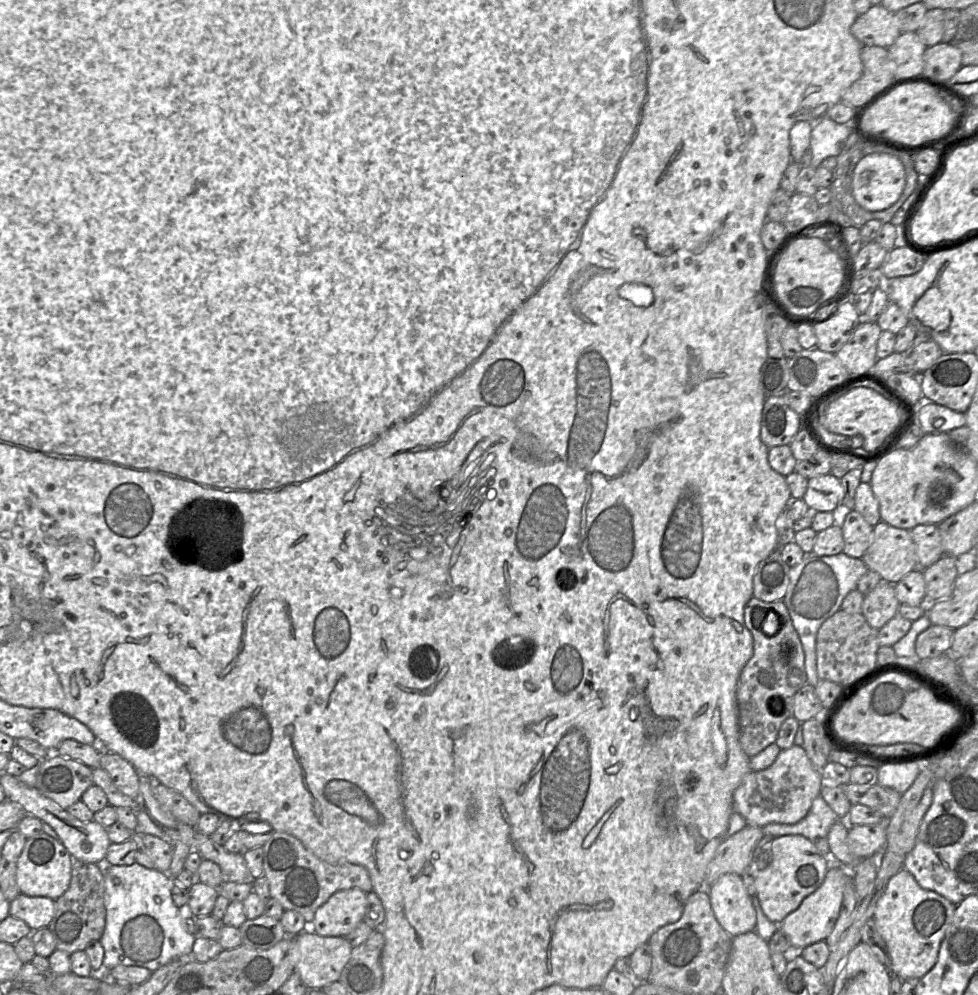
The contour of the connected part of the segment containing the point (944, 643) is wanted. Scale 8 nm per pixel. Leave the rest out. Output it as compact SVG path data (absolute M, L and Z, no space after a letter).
M931 625L916 639L915 649L919 659L933 658L947 652L952 644L956 629Z

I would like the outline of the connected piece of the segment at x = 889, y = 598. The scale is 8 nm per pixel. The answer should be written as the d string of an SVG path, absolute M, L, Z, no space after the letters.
M882 579L873 591L864 596L862 614L872 628L879 630L898 614L900 605L895 584Z

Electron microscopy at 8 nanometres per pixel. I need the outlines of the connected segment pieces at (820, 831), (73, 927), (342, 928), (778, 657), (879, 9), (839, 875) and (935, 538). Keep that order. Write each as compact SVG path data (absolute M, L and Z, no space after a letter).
M821 795L815 798L808 814L794 824L771 823L762 827L764 835L780 837L784 835L801 835L813 841L826 837L831 826L839 820L837 814L829 807Z
M73 861L69 888L54 901L54 916L47 926L54 937L57 950L70 955L85 950L90 942L100 940L106 924L104 892L104 876L99 866Z
M358 887L335 892L315 912L309 928L321 936L345 937L363 921L367 895Z
M751 597L744 620L753 637L753 655L741 671L736 699L739 742L752 758L776 741L783 722L793 716L794 695L807 684L807 673L800 637L782 600L765 602Z
M878 4L872 5L867 12L858 15L851 26L851 33L863 46L888 49L902 32L895 13Z
M834 862L831 863L821 886L808 895L795 911L778 924L778 929L784 932L794 949L801 950L815 942L824 941L831 933L840 914L844 888L851 880L849 869Z
M918 525L910 530L910 534L916 545L917 569L927 569L944 556L938 525Z

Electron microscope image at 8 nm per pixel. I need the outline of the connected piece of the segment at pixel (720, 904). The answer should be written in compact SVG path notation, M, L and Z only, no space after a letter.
M722 875L708 889L713 913L721 927L731 936L751 932L756 926L756 910L740 875Z

